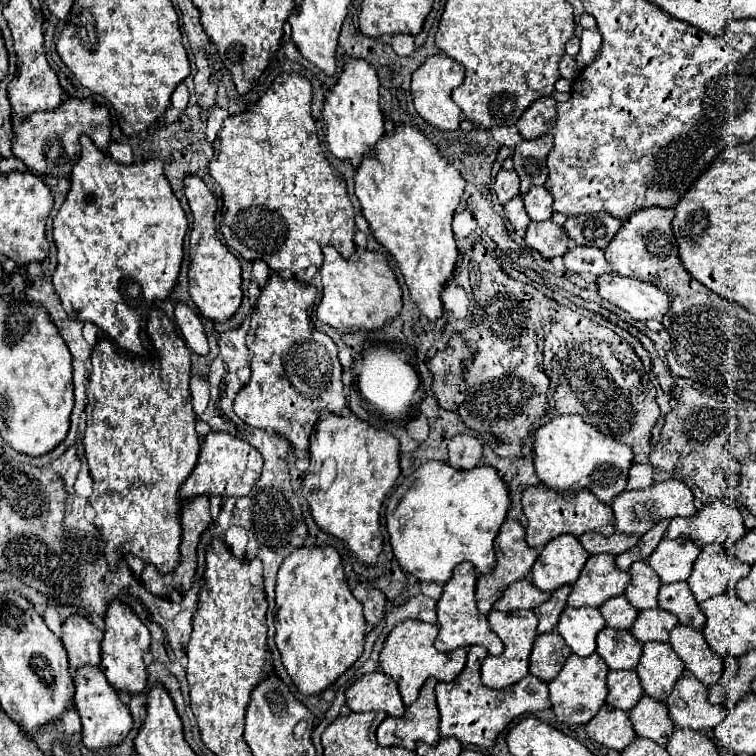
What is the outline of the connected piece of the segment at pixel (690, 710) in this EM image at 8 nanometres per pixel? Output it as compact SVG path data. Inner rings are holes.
M686 674L670 692L666 704L670 718L678 728L692 730L712 730L726 718L724 706L712 706L706 698L708 688L696 680L696 676Z

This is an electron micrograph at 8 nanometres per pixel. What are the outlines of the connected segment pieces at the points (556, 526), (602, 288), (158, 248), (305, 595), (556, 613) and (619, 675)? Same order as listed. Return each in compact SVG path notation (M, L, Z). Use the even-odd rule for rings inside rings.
M538 484L538 486L530 486L522 492L522 512L528 520L526 524L526 542L532 548L542 548L546 546L552 538L556 538L558 534L574 534L580 536L588 530L600 532L600 534L614 534L614 516L612 516L612 508L604 502L600 502L590 490L578 490L574 494L558 494L552 488Z
M618 274L598 276L598 294L606 302L622 308L634 320L662 320L670 308L670 296L652 284L634 278L622 278Z
M88 136L80 138L80 146L82 146L80 160L76 162L76 166L72 168L72 174L70 174L70 192L66 194L64 204L60 206L58 214L52 220L52 234L54 234L56 248L58 248L58 264L56 264L56 270L52 274L52 284L54 284L54 290L56 290L58 298L60 298L66 314L72 320L92 322L100 330L104 330L110 338L114 338L122 348L126 348L126 350L130 350L134 354L144 354L146 350L144 350L144 346L140 342L140 320L142 320L142 314L146 310L146 304L152 304L156 298L166 298L172 292L172 288L176 286L176 278L178 278L178 272L180 272L182 256L184 256L182 248L184 248L184 236L186 236L186 230L188 230L188 218L186 218L178 198L174 196L166 176L164 176L162 160L146 160L142 164L124 166L124 164L112 160L110 156L106 156L102 150L98 150Z
M332 546L296 548L282 564L276 576L276 646L282 662L302 694L322 694L338 676L342 676L362 654L366 620L362 604L352 596L340 554Z
M566 584L566 586L560 586L552 592L552 598L546 600L544 604L540 604L538 608L534 608L540 624L538 624L538 632L544 634L544 632L552 632L560 620L560 614L562 610L566 608L566 598L570 594L572 586Z
M610 670L608 672L608 704L620 710L632 710L644 696L638 674L634 670Z

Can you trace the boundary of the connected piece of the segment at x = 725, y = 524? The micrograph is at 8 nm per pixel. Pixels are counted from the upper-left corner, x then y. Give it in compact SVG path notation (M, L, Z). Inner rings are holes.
M720 500L704 504L692 518L672 518L666 530L668 538L688 538L700 548L712 542L734 544L744 534L746 528L740 510Z

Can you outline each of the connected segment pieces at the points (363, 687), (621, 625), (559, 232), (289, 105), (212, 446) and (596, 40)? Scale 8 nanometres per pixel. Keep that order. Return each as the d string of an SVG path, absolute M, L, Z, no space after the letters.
M368 672L346 690L346 704L354 712L382 710L390 716L402 716L406 706L396 682L384 672Z
M626 596L606 600L600 606L600 612L606 618L606 626L616 628L616 630L630 630L638 616L638 610L632 604L628 604Z
M552 220L532 222L526 228L524 240L530 248L538 250L548 260L554 258L554 256L564 256L570 248L570 238L566 236L564 228L554 224Z
M296 72L276 76L266 94L252 110L228 116L216 138L216 150L208 164L212 178L222 188L224 228L220 228L226 244L238 256L254 262L264 260L274 272L300 272L310 266L320 268L320 250L332 244L344 258L350 258L354 244L354 208L346 194L344 178L326 160L314 120L310 116L312 84Z
M210 432L200 448L200 458L192 474L180 486L180 498L188 500L198 494L218 494L218 496L246 496L256 484L262 472L262 456L248 442L228 434L228 432Z
M590 28L590 30L582 32L582 36L580 36L580 54L576 56L578 70L588 66L598 56L600 44L602 44L602 36L600 36L598 28Z

